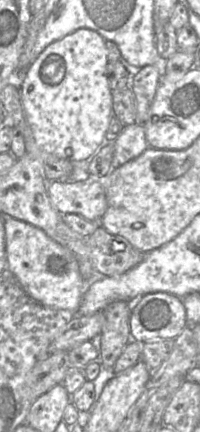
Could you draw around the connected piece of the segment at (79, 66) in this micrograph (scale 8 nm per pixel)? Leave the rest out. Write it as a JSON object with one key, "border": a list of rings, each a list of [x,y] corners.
{"border":[[[80,28],[48,45],[26,69],[21,84],[21,102],[38,149],[69,161],[92,157],[101,147],[113,116],[112,93],[107,75],[106,40],[96,31]]]}

